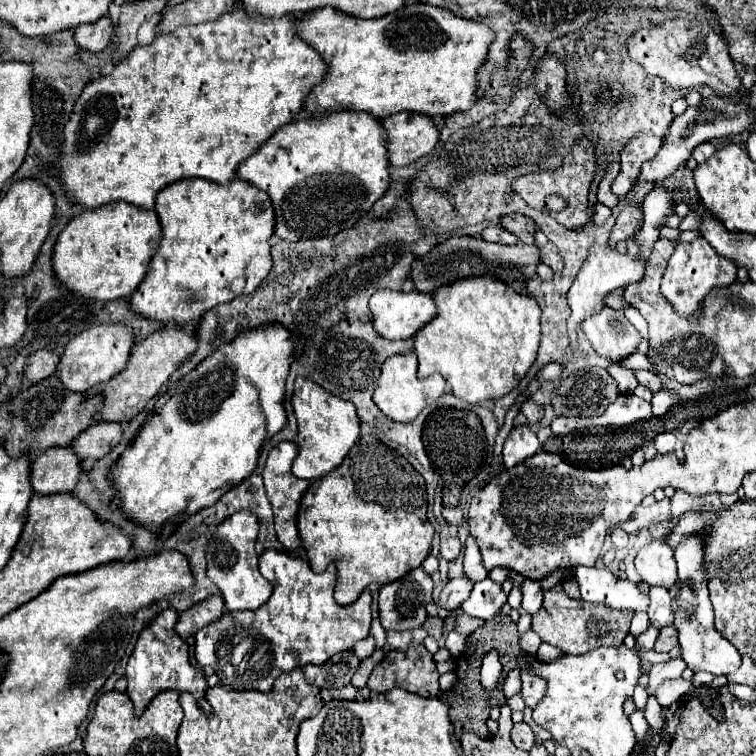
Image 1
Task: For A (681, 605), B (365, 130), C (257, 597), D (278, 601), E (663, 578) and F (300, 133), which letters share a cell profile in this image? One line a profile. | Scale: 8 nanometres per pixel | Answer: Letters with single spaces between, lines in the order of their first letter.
A
B F
C
D
E

